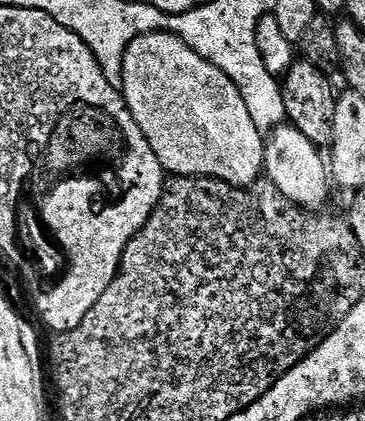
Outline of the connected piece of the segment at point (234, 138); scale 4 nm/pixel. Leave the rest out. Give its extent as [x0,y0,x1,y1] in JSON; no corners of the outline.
[123,31,264,187]

